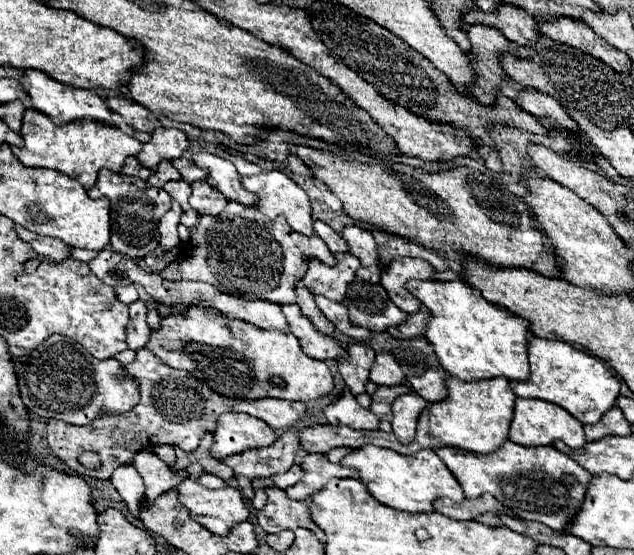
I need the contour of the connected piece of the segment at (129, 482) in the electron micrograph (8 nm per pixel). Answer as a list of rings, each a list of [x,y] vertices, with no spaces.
[[[133,464],[119,466],[117,472],[113,472],[113,476],[111,476],[111,484],[119,492],[121,500],[127,504],[129,516],[139,520],[139,508],[141,508],[141,500],[145,496],[145,484],[143,484],[143,478],[139,476],[139,472],[135,470],[135,466]]]

